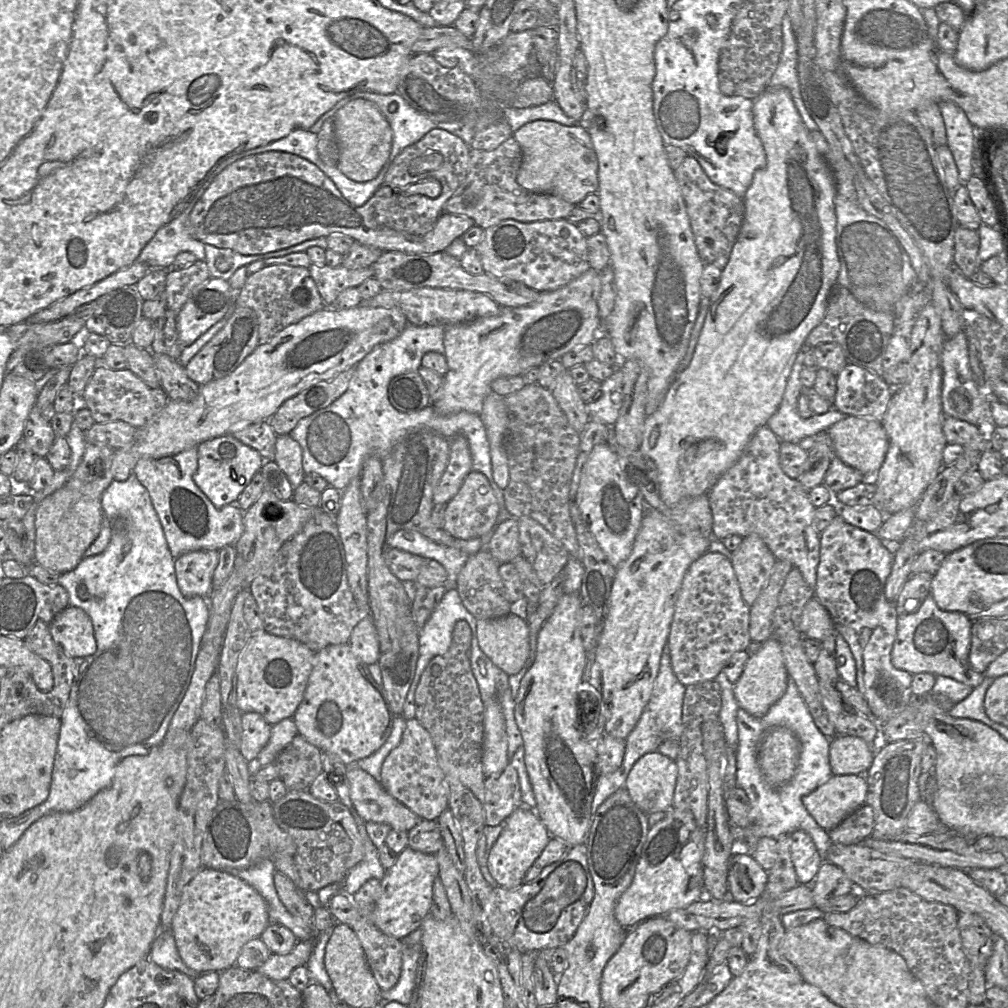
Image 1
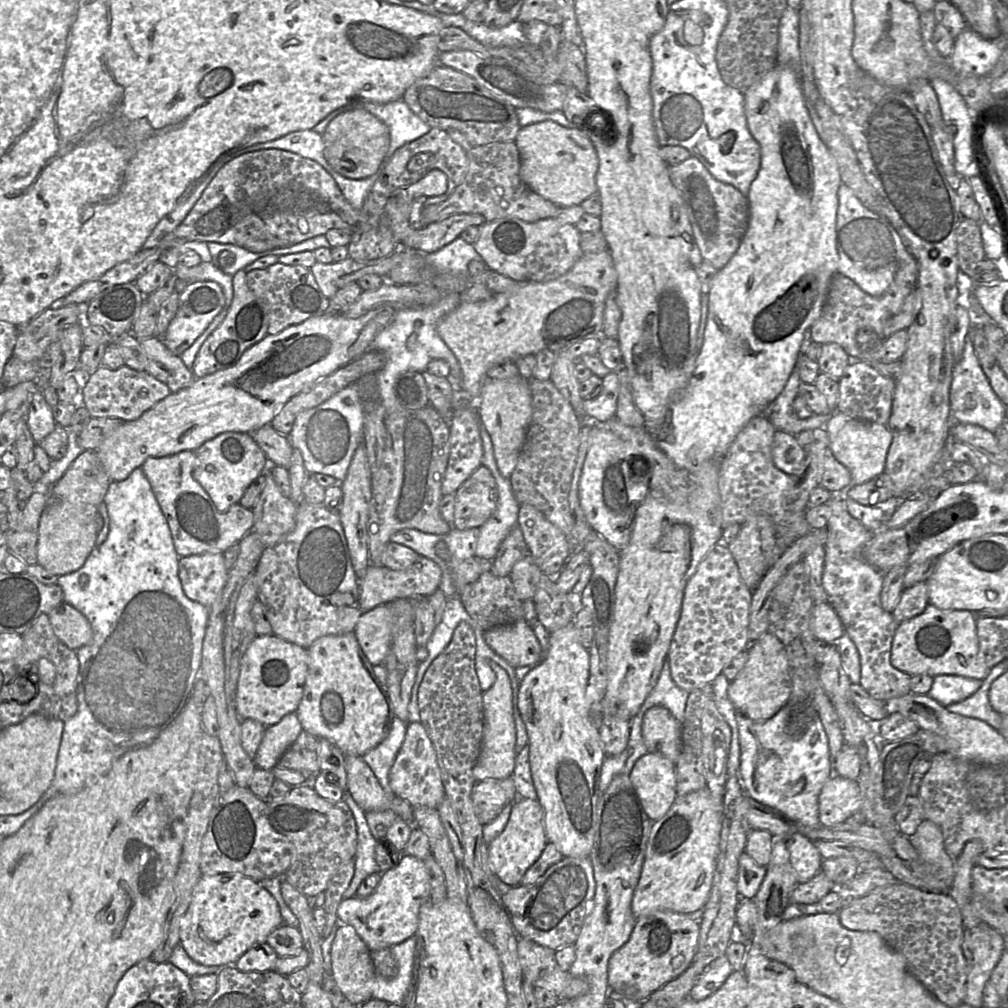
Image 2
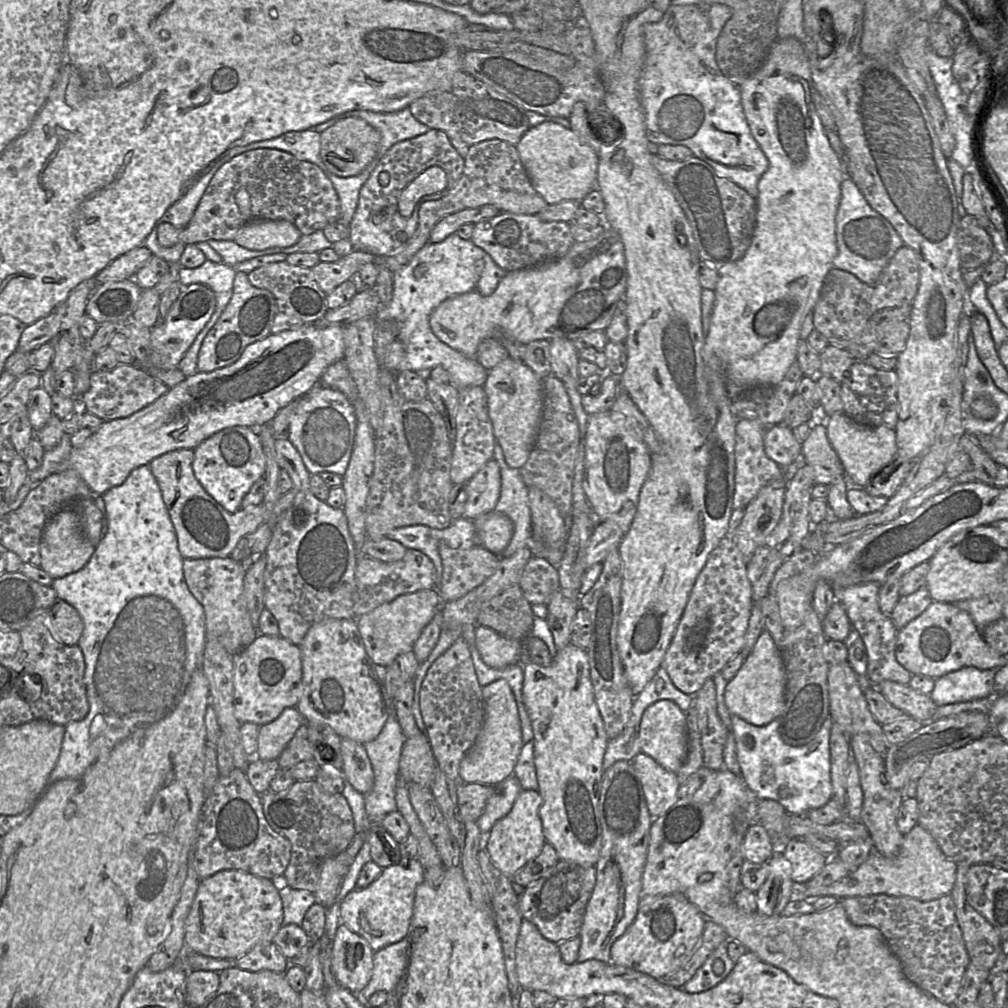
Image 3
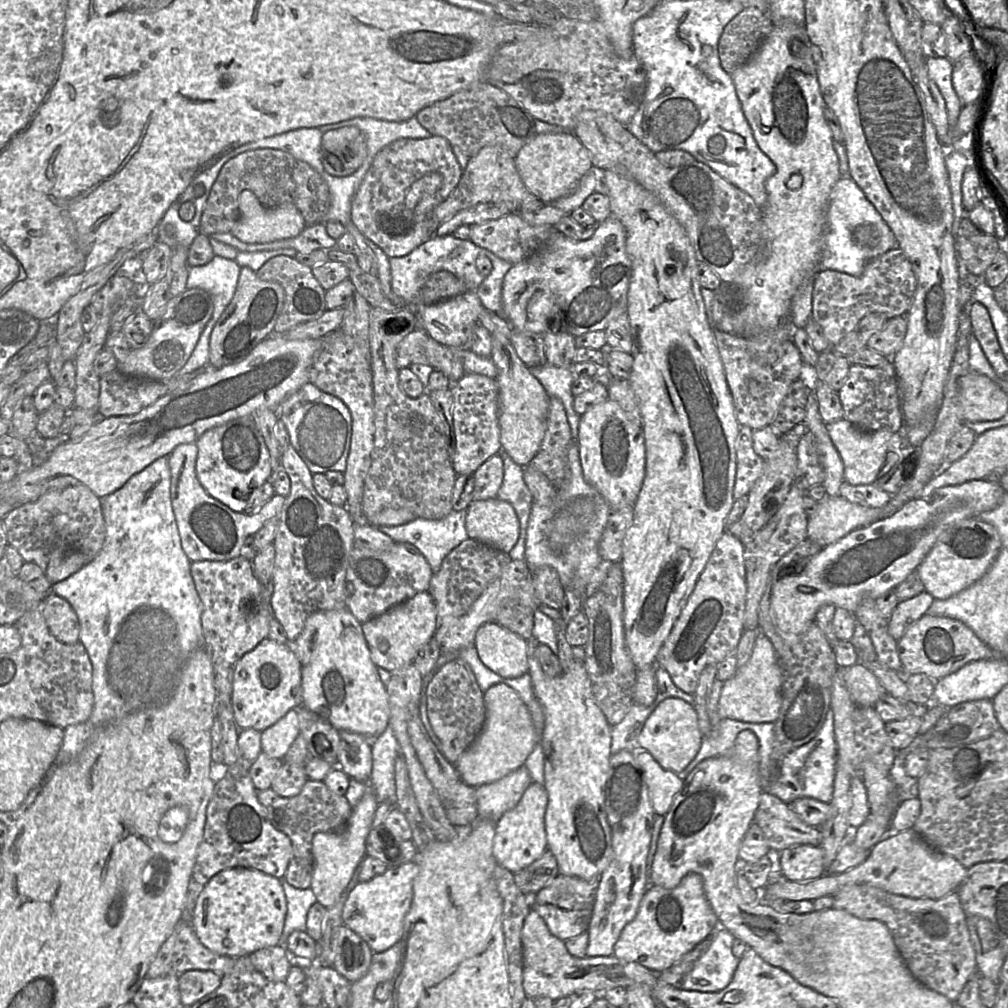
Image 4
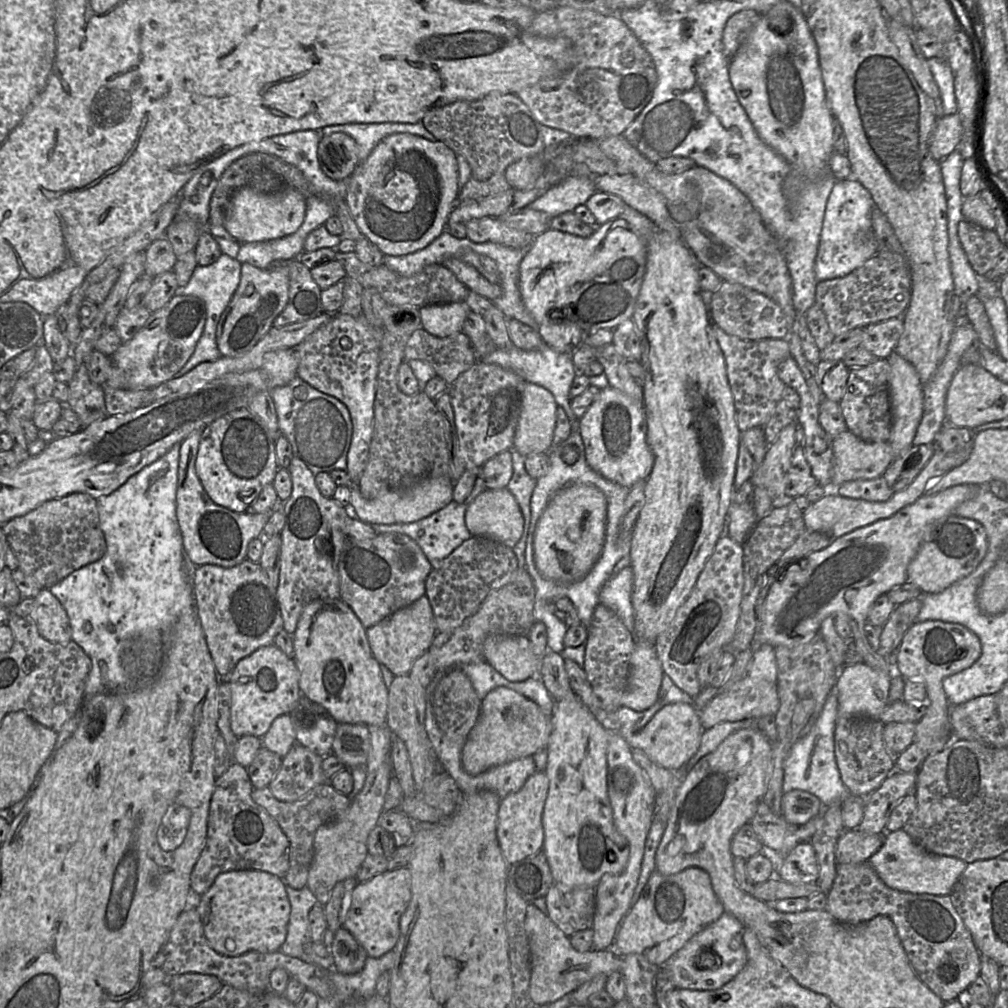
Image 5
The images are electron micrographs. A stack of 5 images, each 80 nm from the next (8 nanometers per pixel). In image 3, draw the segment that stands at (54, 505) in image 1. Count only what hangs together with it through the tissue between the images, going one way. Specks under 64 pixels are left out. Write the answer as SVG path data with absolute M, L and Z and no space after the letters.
M65 509L52 516L43 530L40 541L40 568L53 579L62 578L82 569L94 551L95 546L82 534L78 514L72 509Z

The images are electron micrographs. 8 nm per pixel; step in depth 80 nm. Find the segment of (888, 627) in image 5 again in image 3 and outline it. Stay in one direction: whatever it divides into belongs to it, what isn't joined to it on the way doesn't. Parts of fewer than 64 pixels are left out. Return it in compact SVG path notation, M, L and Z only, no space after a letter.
M926 585L910 595L900 596L890 615L897 630L923 613L932 602L933 599Z

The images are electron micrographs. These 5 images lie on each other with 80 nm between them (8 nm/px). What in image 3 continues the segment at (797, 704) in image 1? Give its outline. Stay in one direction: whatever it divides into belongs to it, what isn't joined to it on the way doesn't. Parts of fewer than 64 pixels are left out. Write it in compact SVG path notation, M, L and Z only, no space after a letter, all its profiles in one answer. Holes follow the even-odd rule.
M829 715L810 742L794 747L780 737L778 718L756 726L731 716L740 775L756 798L778 801L789 815L805 816L809 810L825 805L832 798L830 732L833 722ZM745 737L753 738L753 746L745 744Z

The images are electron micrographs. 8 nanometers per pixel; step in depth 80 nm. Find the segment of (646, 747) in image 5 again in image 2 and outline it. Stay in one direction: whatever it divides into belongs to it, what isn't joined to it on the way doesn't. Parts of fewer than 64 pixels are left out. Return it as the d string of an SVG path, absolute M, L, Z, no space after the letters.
M663 706L648 709L642 720L642 736L649 752L657 752L676 764L682 747L682 723Z

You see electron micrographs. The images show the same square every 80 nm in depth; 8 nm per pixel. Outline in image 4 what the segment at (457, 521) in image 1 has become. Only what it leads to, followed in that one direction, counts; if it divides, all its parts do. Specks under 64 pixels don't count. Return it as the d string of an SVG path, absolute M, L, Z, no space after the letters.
M499 453L488 458L473 473L473 501L496 498L504 477L504 462Z

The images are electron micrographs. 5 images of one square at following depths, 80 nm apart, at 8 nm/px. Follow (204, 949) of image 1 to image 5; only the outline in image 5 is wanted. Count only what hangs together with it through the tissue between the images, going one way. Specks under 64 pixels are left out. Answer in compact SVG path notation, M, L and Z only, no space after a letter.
M232 870L216 877L211 887L199 897L196 909L209 945L221 955L235 957L250 951L280 950L286 939L291 907L281 878L260 870Z

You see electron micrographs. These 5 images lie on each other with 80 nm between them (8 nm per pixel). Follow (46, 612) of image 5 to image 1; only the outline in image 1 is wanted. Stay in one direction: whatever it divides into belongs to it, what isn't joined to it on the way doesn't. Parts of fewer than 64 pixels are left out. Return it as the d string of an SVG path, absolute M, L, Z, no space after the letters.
M68 606L50 623L53 640L72 658L95 653L96 641L93 624L88 614L79 607Z

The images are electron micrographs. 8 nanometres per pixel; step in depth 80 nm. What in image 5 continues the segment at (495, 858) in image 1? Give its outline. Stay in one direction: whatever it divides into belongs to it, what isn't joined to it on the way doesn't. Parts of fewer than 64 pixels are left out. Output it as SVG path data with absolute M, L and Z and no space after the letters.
M536 770L519 791L501 799L497 821L497 838L502 854L509 865L531 857L543 849L542 815L548 788L549 779L545 771Z

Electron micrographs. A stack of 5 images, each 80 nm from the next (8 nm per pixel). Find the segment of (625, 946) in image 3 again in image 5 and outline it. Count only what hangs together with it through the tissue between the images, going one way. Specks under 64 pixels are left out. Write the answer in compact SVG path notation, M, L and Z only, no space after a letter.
M689 867L674 875L652 873L638 901L633 904L608 949L626 956L639 954L650 963L663 966L688 940L715 922L725 912L713 891L709 874L701 868Z

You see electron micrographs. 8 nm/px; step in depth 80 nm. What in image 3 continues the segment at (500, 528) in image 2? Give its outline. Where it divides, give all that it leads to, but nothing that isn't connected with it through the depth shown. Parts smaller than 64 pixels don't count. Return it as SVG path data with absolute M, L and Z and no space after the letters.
M497 443L494 448L494 458L501 473L500 495L494 510L506 514L514 525L513 536L502 552L503 557L510 557L518 549L527 547L527 540L531 536L528 486L522 480L520 469L508 466L503 450Z

